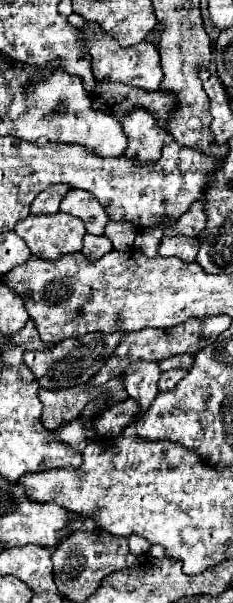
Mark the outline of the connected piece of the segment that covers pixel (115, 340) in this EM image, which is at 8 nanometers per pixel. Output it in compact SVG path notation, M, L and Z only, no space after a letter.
M115 331L109 335L107 333L85 333L85 335L69 337L69 339L63 339L61 343L57 343L51 351L27 351L23 355L23 361L35 373L35 379L43 389L75 387L75 385L87 383L93 375L97 375L97 371L103 367L103 363L119 347L123 335L127 335L127 333L125 331Z

